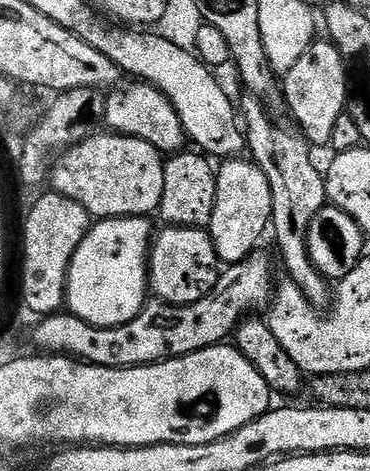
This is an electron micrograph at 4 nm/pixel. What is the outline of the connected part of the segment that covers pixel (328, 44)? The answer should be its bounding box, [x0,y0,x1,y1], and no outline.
[281,39,351,146]

